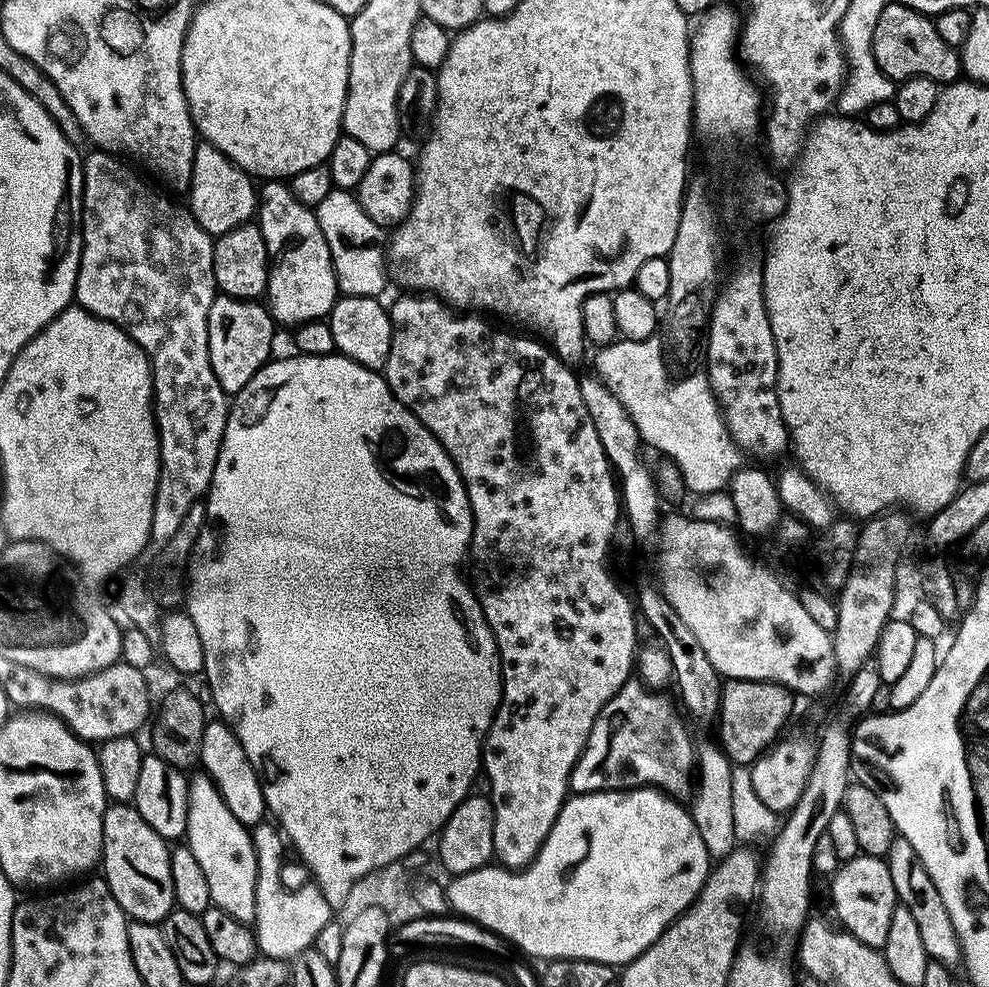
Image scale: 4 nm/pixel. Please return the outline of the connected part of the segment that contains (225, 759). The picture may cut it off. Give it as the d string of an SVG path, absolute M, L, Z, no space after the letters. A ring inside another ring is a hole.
M212 718L207 721L205 730L202 731L202 748L198 764L215 782L230 814L234 814L234 818L238 818L240 824L255 826L265 819L266 809L260 776L254 770L254 766L250 766L250 758L246 758L246 750L242 750L242 742L238 742L234 730L223 720Z

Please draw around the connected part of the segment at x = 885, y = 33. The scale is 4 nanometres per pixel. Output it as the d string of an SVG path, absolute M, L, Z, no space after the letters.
M902 2L885 3L874 28L873 54L882 74L895 82L917 76L947 86L955 84L962 76L961 53L942 42L935 23L925 13L907 8Z

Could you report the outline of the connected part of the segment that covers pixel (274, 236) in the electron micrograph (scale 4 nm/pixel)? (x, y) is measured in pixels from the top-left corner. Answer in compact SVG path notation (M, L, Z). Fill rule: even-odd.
M270 180L261 183L258 188L258 223L262 238L266 238L266 250L271 267L268 270L268 290L266 304L270 309L273 321L277 325L295 326L311 320L322 320L331 312L338 299L336 272L332 268L330 246L322 234L315 211L307 208L294 198L291 187L284 180Z

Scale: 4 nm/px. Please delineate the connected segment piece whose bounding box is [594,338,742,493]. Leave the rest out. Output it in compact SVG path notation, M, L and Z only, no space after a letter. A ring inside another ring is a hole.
M656 338L643 340L642 342L617 339L616 343L605 344L597 352L600 353L596 356L596 369L594 369L595 375L599 377L600 381L609 388L611 394L614 394L614 397L618 398L618 401L625 407L627 414L633 420L634 426L637 427L637 432L640 435L641 441L643 441L647 447L649 444L650 447L657 448L662 454L660 455L661 457L667 458L669 461L676 464L684 478L685 489L687 489L689 493L716 492L719 488L721 488L721 490L727 489L728 483L732 481L732 475L742 467L742 460L740 460L742 459L742 453L740 447L733 442L732 436L728 432L728 427L724 421L724 415L720 412L720 404L716 400L715 394L712 393L712 388L708 385L707 375L700 374L700 376L688 376L692 374L684 374L681 375L684 376L681 380L671 380L671 378L668 377L669 365L666 363L665 349L662 347L661 341Z

